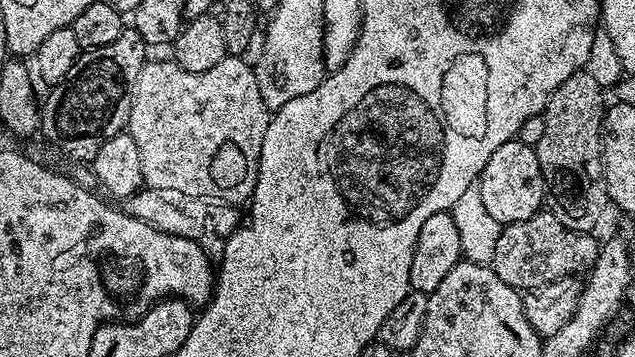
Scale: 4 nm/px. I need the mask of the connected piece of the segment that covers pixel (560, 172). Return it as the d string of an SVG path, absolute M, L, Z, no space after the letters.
M586 71L570 75L550 95L542 114L545 121L542 137L534 146L547 189L546 209L570 231L592 233L595 225L610 209L604 164L602 163L602 126L604 123L605 90Z

